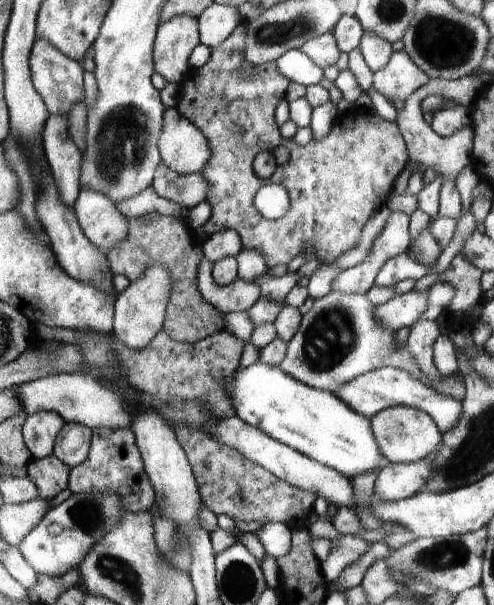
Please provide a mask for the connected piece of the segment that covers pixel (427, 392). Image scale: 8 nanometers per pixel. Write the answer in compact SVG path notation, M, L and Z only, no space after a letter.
M382 367L358 375L351 382L344 383L344 386L334 394L338 398L341 397L353 411L369 419L375 417L380 411L387 410L388 407L411 406L421 408L421 411L432 416L442 433L453 429L459 423L461 414L463 414L463 402L442 396L429 389L429 386L426 386L422 381L392 367Z

